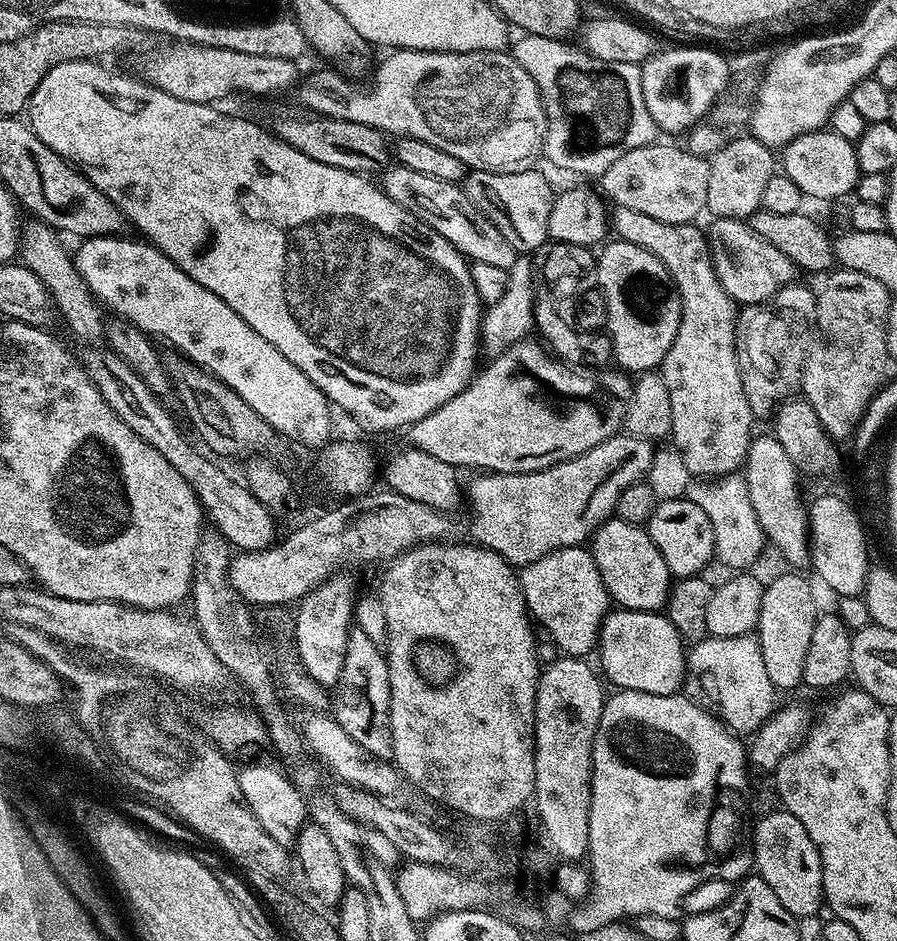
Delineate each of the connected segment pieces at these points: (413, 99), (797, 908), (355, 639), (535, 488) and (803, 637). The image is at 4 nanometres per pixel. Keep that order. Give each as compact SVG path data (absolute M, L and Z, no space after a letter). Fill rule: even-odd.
M398 48L387 55L381 64L379 61L375 65L367 82L357 82L339 70L305 75L298 84L300 104L304 107L301 109L317 116L358 122L392 138L409 136L430 142L430 146L438 146L438 150L454 154L465 169L478 172L521 172L529 167L531 160L528 159L541 151L545 105L542 103L540 85L530 78L530 74L526 74L526 70L522 70L522 66L518 66L516 59L507 51L423 52L413 48Z
M783 810L766 813L752 832L750 856L754 861L755 875L763 878L766 886L774 890L778 902L786 906L791 916L814 916L821 911L819 908L824 904L822 862L814 842L810 842L810 834L806 834L806 826L802 826L794 814Z
M353 627L348 634L348 645L346 646L346 662L342 662L342 674L338 674L338 682L334 691L330 696L330 704L332 700L331 715L338 722L338 726L342 726L342 730L346 730L346 734L350 734L350 738L354 738L354 742L358 742L358 746L362 746L362 750L370 750L370 754L374 754L380 760L391 761L392 747L394 746L394 738L390 734L390 674L388 673L388 658L381 648L370 642L370 639L358 627Z
M617 434L574 458L537 472L506 474L485 471L483 474L473 475L476 477L466 484L468 532L472 535L469 537L480 547L494 550L505 561L518 568L537 561L556 549L583 545L615 513L618 494L622 494L626 486L641 483L642 478L647 477L653 453L653 445L647 439Z
M784 570L781 576L776 576L772 581L764 584L762 604L756 623L755 637L760 644L762 663L766 666L766 675L777 690L784 688L800 688L802 684L802 666L806 662L806 649L810 646L810 634L814 631L814 622L818 615L816 600L812 597L812 588L800 576L795 576L795 571Z

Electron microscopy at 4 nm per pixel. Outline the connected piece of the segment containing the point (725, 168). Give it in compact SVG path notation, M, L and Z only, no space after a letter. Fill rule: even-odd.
M751 134L733 135L725 139L723 146L713 152L708 160L705 209L713 217L747 221L748 217L761 211L762 189L766 178L774 175L774 152Z

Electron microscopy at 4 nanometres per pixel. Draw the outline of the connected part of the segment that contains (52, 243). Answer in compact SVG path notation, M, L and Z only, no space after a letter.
M43 222L25 223L20 233L19 259L42 280L46 290L52 295L59 315L68 323L68 328L80 340L104 340L105 315L98 301L88 289L88 283L78 274L71 251L64 249L61 237L55 228Z

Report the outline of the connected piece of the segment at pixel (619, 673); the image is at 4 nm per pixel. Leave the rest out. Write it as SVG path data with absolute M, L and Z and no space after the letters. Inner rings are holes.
M609 611L600 626L599 652L599 671L603 679L609 685L616 684L612 686L617 689L663 696L675 696L681 691L686 641L668 621L667 615L660 612Z

